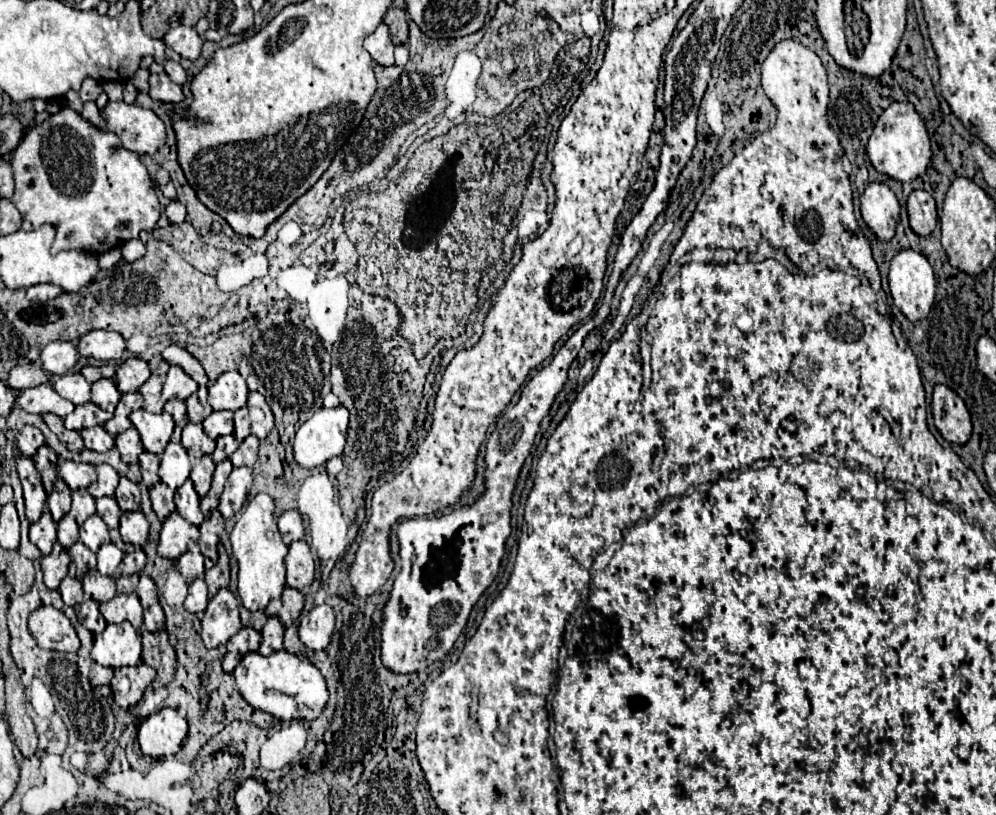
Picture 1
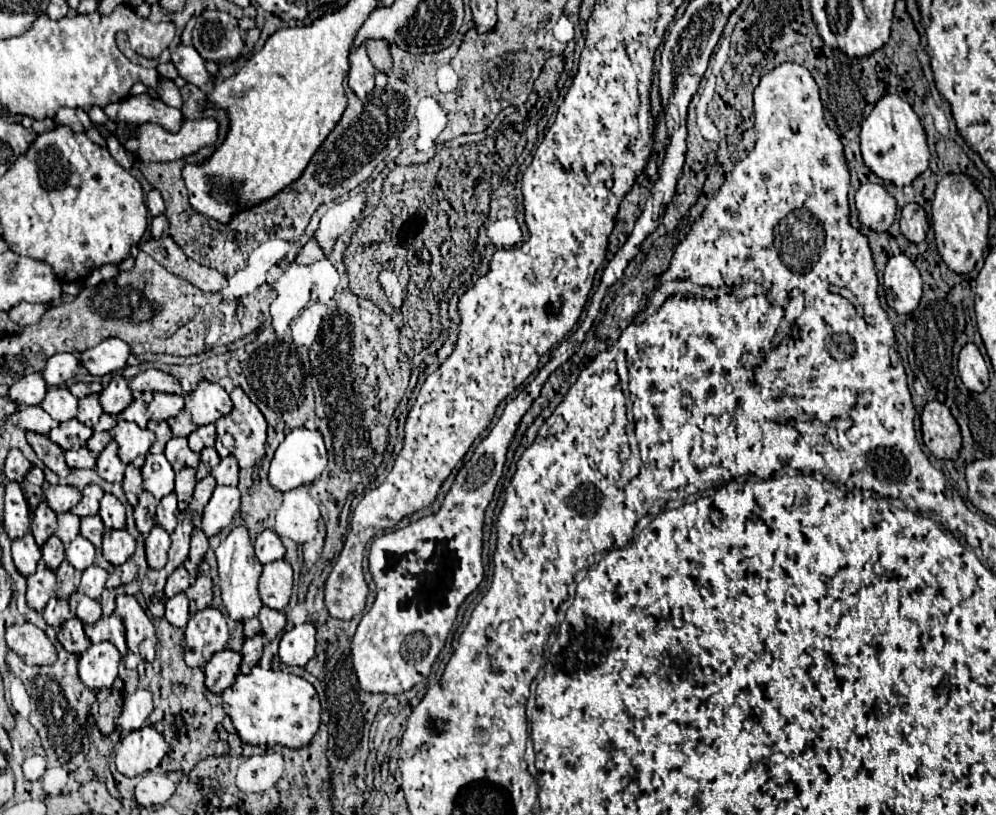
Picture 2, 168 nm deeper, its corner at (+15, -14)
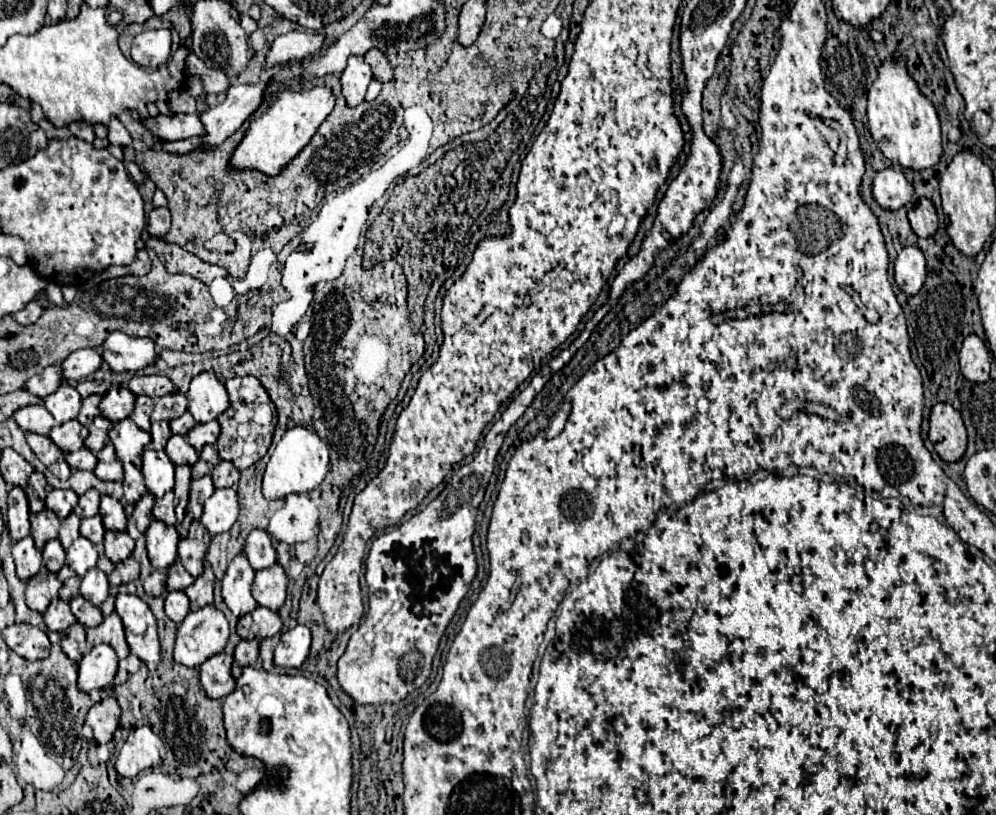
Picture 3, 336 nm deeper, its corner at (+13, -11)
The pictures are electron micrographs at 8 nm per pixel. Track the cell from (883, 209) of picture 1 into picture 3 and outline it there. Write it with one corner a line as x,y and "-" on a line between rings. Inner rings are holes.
895,167
879,171
873,179
873,197
883,209
901,209
913,197
913,185
907,181
905,173

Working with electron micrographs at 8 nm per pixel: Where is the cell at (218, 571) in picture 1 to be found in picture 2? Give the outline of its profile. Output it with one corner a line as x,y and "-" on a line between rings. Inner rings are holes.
203,560
199,564
199,576
195,580
193,586
189,586
189,590
185,590
185,596
189,598
191,604
191,614
209,608
211,600
213,600
213,582
209,576
209,564

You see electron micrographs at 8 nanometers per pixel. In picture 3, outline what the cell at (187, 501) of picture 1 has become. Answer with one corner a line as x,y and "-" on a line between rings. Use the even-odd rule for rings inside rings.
173,491
165,493
155,501
153,507
153,517
157,521
163,521
167,525
175,525
175,503
173,503

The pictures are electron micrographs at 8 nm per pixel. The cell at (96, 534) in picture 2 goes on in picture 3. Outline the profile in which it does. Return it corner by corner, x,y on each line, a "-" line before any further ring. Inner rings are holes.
101,515
81,519
81,535
87,537
91,543
99,545
103,541
103,533
105,533
105,527
103,527
103,521
101,521

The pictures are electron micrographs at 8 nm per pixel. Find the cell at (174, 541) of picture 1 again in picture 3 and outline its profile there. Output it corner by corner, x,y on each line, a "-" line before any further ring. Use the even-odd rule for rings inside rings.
153,521
145,531
147,537
147,553
149,561
155,569
167,569
177,559
177,543
179,533
173,525
165,525
161,521

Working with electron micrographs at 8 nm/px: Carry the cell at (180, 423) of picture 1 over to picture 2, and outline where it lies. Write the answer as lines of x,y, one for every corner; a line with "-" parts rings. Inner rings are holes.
149,420
147,428
153,430
156,436
155,444
151,446
149,452
152,454
163,453
165,450
165,444
173,438
169,424
167,424
167,422
153,422
153,420

